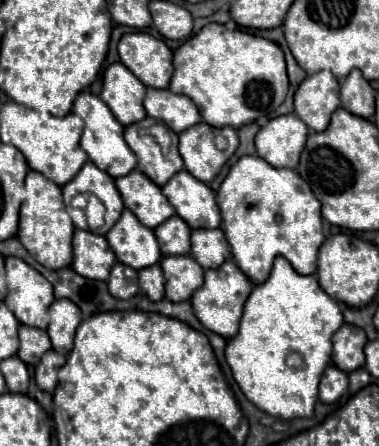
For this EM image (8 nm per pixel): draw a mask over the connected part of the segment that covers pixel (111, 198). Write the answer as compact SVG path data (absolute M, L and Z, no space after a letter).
M86 162L80 168L80 172L68 184L62 186L62 192L64 192L64 202L68 208L70 208L70 198L76 196L78 192L92 192L106 206L106 216L104 216L106 222L102 228L96 230L98 234L106 234L116 224L116 220L120 218L124 210L120 192L114 186L114 178L108 176L108 172L96 168L92 162Z

